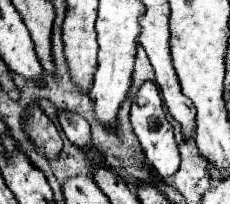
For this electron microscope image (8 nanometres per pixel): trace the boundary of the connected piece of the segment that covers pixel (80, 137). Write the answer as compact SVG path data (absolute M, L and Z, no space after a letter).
M59 112L59 122L67 138L79 146L79 148L89 148L89 124L83 120L79 114L71 112Z

